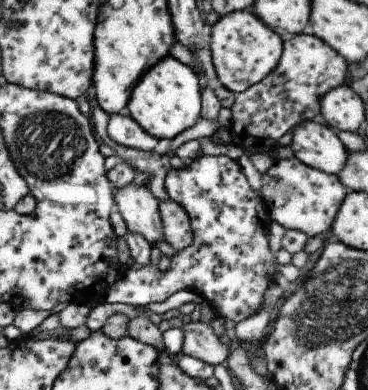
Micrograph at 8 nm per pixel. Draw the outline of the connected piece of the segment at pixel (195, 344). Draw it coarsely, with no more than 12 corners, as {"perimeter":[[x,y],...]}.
{"perimeter":[[224,320],[222,343],[210,323],[182,327],[181,352],[214,365],[234,348],[237,323]]}

